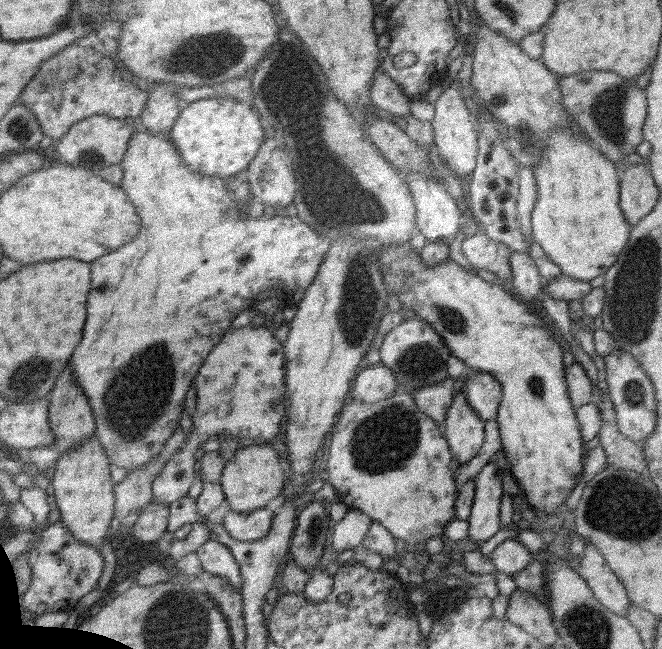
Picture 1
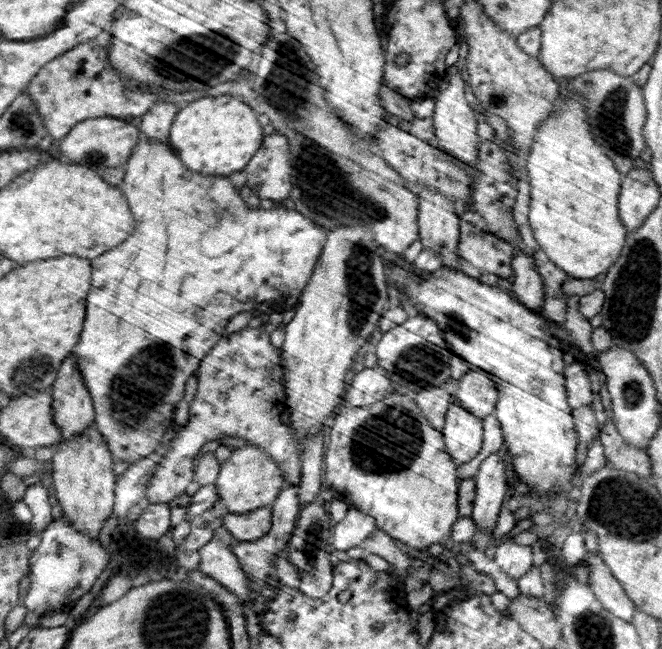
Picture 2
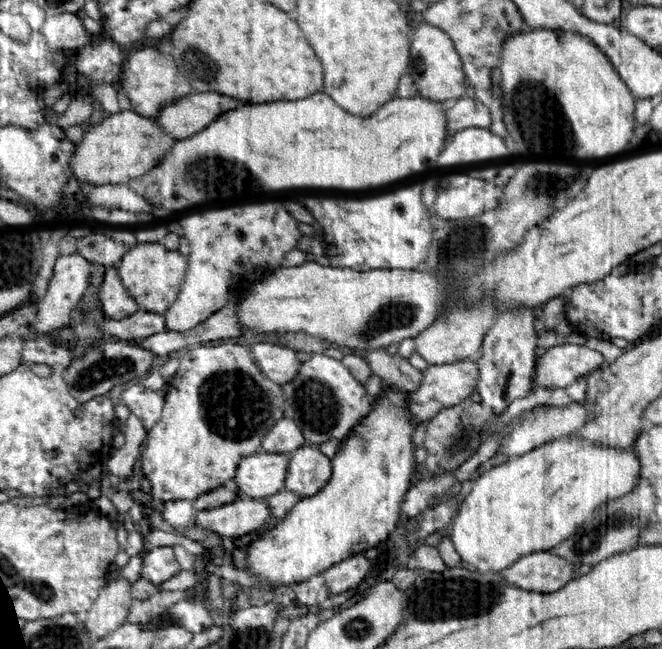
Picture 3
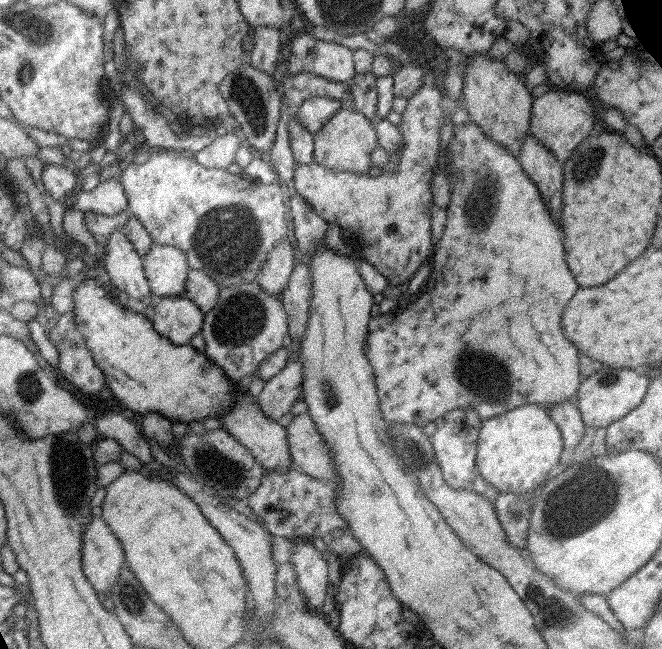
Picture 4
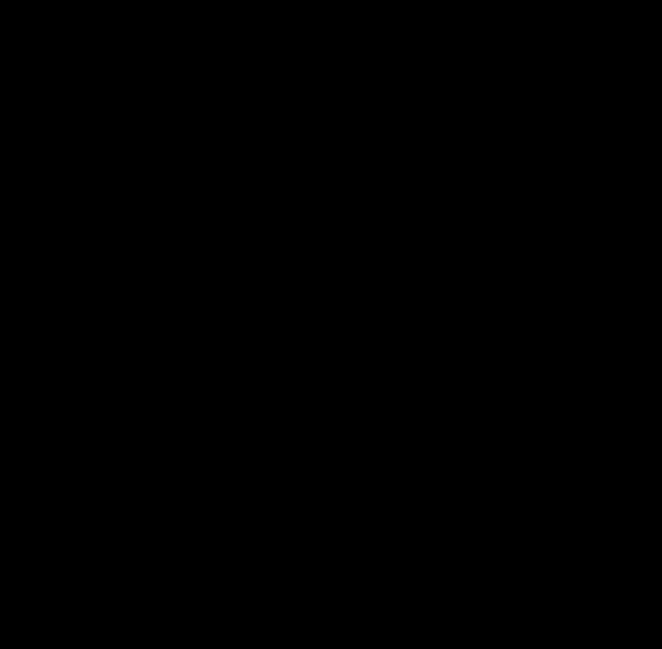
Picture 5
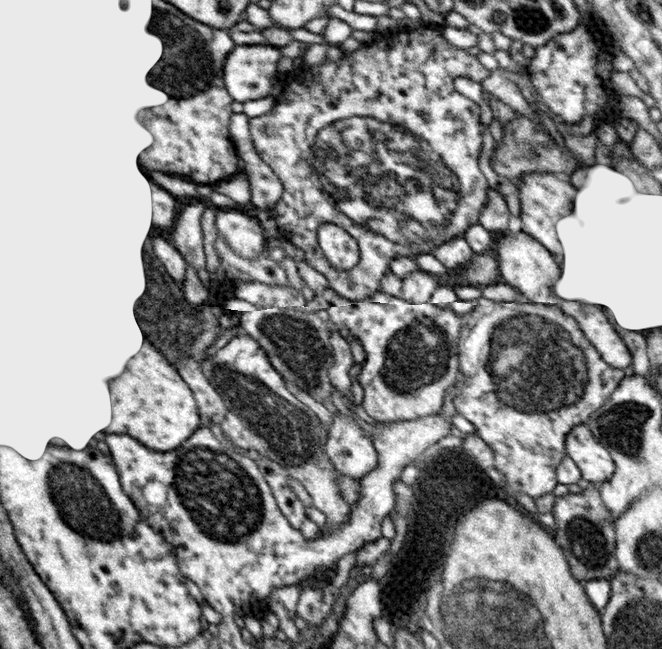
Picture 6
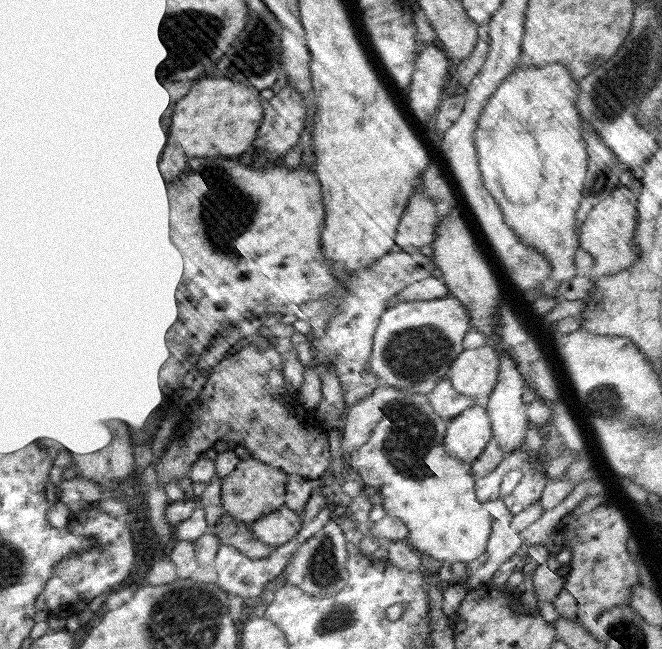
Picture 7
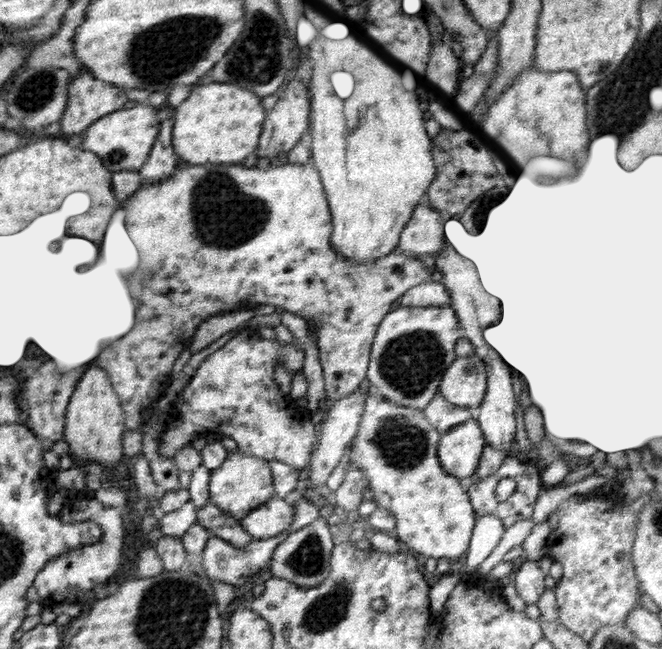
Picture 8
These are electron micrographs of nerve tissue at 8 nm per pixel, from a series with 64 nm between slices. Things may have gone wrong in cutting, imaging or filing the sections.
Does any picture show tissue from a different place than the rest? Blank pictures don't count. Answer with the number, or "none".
6

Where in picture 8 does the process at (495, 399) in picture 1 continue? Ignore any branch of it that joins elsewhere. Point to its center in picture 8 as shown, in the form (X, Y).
(465, 386)

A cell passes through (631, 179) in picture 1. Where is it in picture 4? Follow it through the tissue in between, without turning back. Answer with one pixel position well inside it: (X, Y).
(101, 555)

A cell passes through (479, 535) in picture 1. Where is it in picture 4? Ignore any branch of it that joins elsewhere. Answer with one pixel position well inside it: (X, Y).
(123, 266)

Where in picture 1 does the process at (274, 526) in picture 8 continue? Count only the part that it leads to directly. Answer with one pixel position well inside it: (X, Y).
(253, 526)

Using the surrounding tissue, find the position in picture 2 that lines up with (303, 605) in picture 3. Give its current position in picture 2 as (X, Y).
(593, 439)

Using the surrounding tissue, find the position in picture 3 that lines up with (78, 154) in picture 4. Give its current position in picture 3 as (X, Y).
(131, 546)

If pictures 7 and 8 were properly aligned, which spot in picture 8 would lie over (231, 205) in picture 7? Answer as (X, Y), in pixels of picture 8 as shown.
(235, 211)

